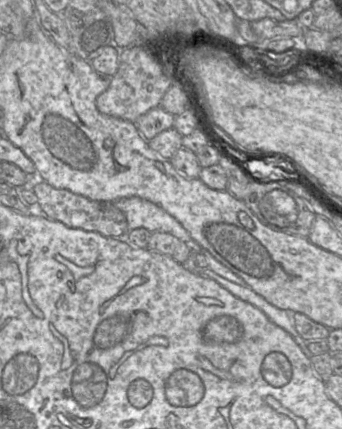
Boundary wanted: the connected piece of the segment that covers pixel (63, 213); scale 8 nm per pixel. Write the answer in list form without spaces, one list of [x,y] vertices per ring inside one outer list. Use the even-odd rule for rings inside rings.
[[[34,180],[31,188],[38,198],[37,211],[49,219],[60,221],[68,227],[95,231],[106,237],[125,238],[128,223],[122,211],[113,202],[91,200],[67,189],[58,189],[43,180]]]

